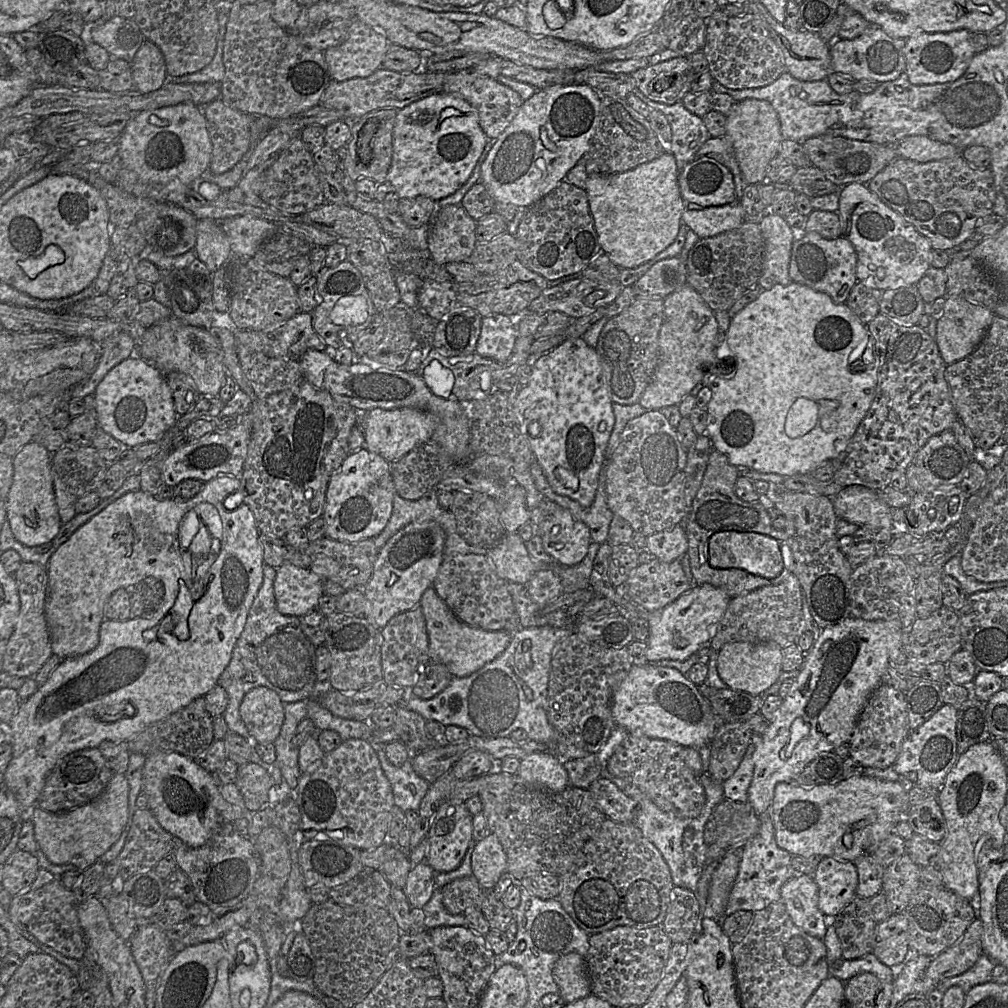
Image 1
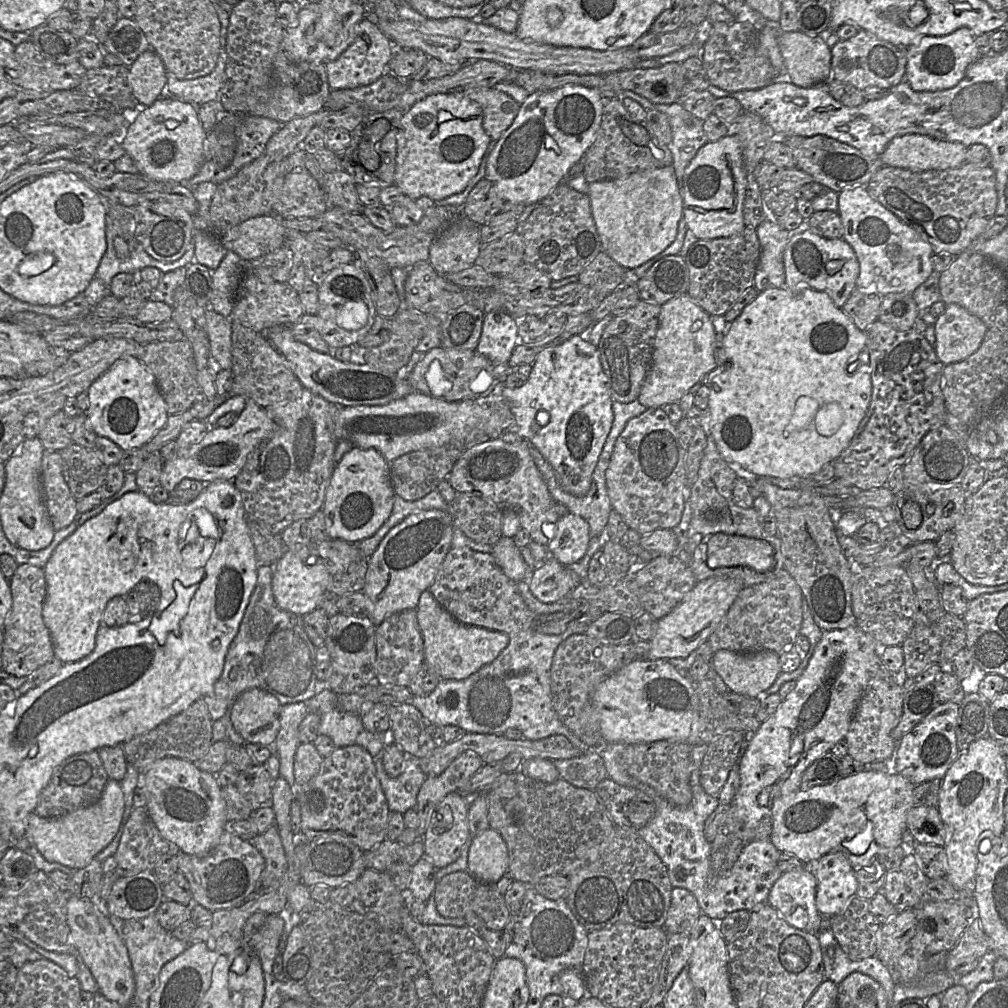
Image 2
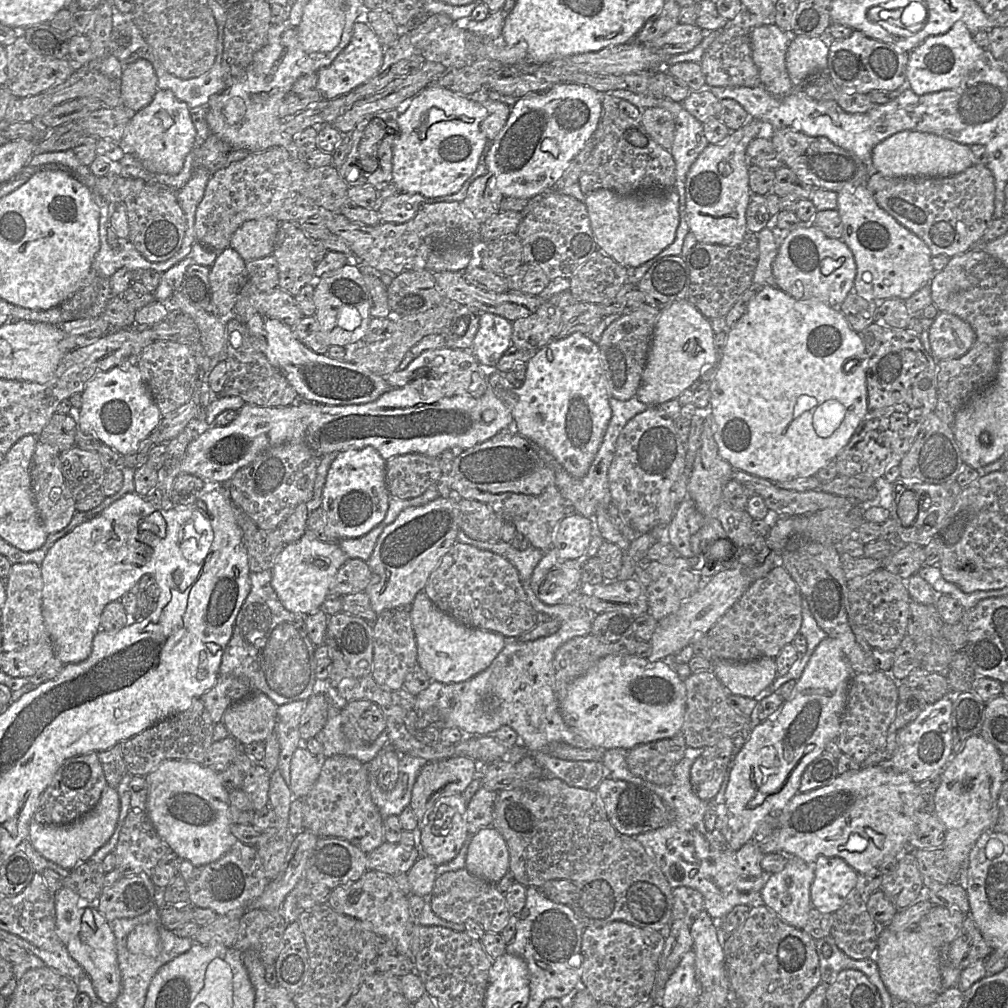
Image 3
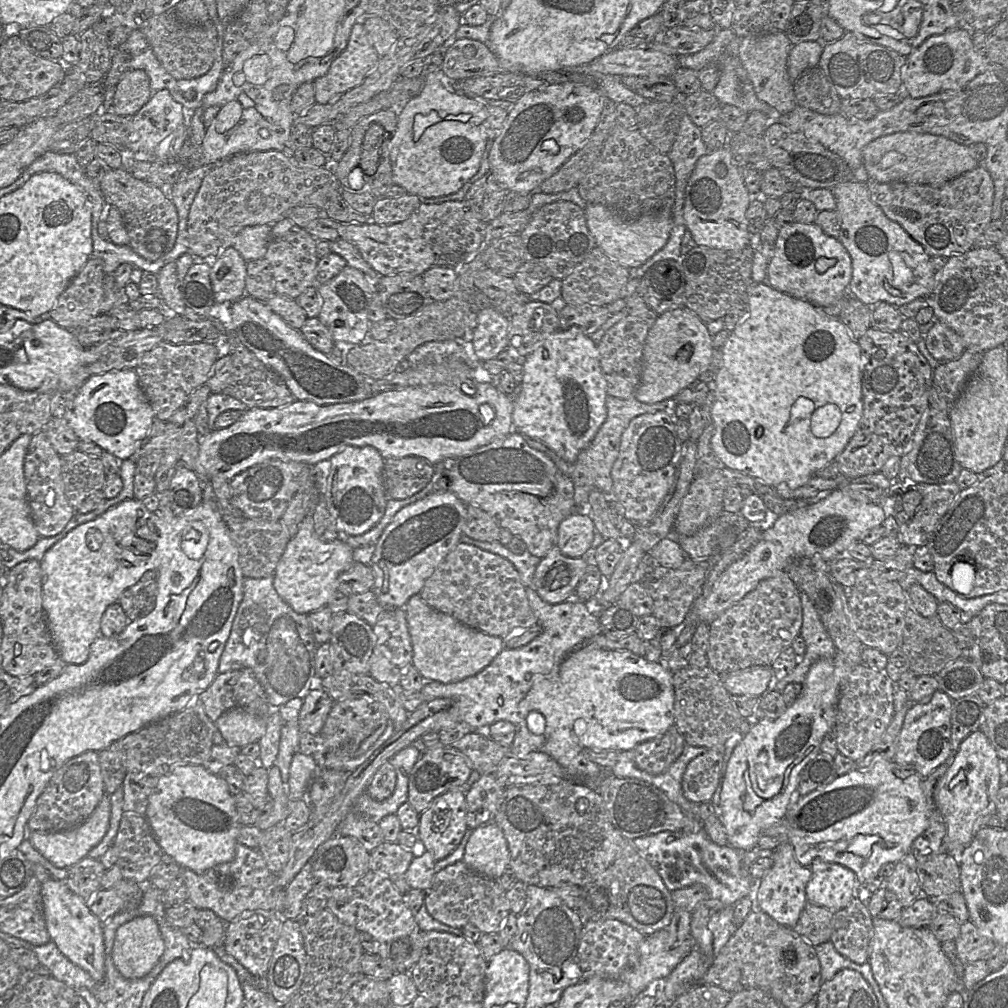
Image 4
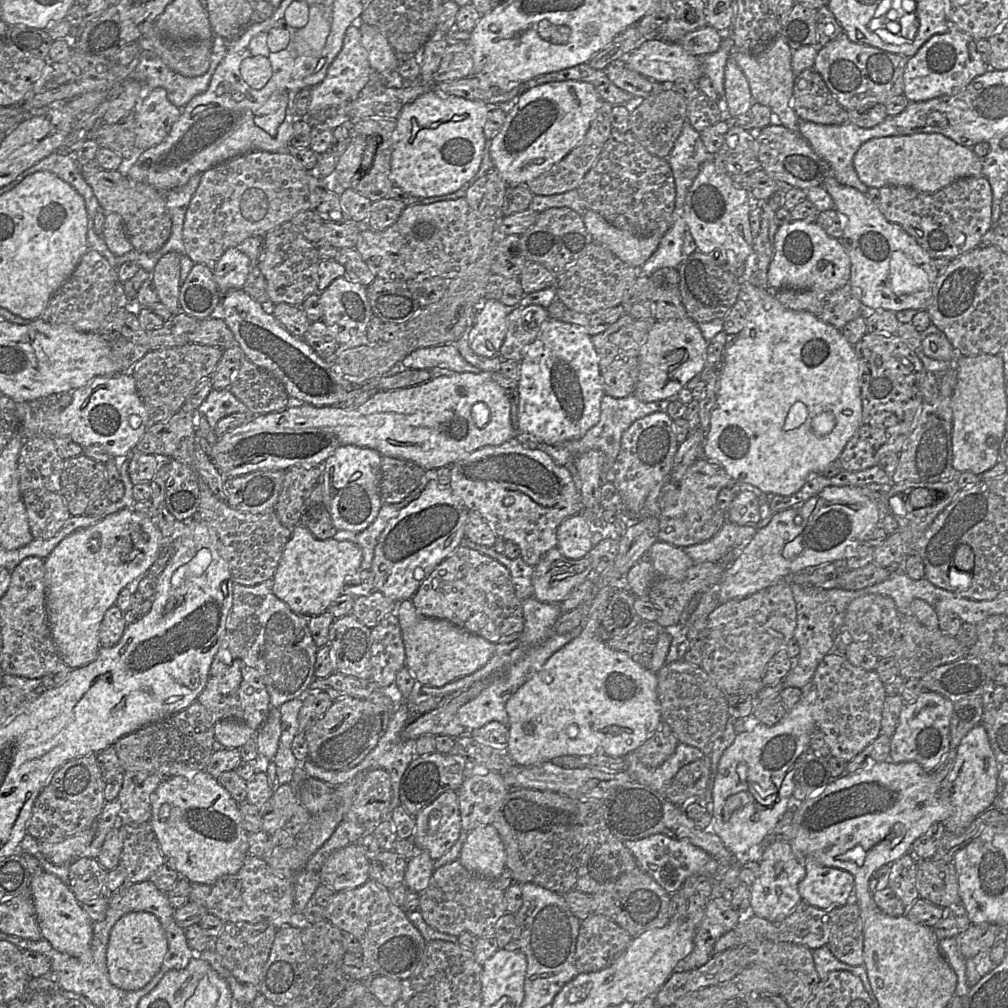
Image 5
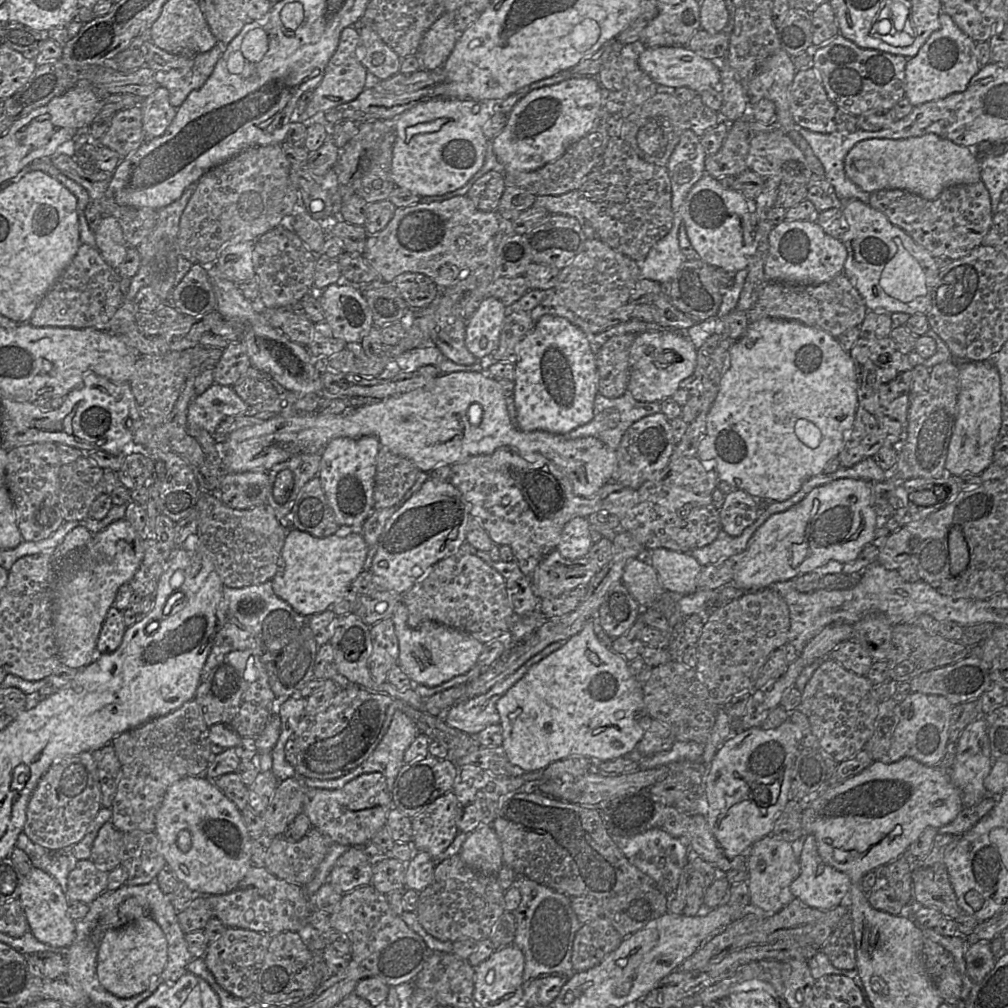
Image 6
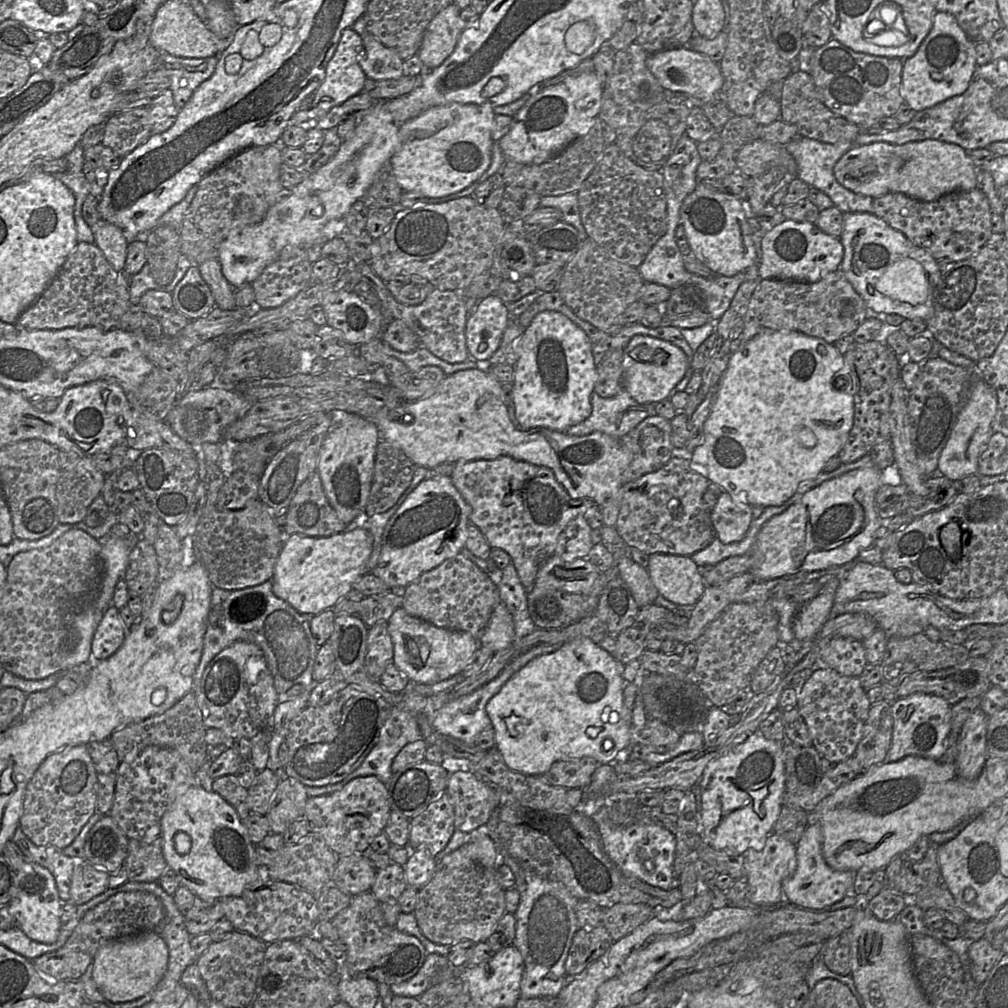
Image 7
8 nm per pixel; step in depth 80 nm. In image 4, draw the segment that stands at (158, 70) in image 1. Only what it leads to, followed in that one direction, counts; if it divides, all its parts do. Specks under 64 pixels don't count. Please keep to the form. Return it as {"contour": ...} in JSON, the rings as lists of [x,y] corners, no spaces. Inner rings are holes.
{"contour":[[[127,69],[119,83],[116,86],[116,92],[114,94],[112,105],[110,106],[110,109],[101,109],[106,110],[106,112],[111,112],[113,114],[119,115],[119,116],[134,116],[152,97],[153,91],[150,87],[150,79],[147,73],[142,69]]]}

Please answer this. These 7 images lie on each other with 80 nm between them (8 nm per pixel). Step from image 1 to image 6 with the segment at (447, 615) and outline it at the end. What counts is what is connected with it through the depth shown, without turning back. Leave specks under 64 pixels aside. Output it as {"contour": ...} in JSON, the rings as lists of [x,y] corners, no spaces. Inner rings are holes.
{"contour":[[[401,601],[392,616],[399,643],[397,666],[415,685],[439,686],[452,678],[465,674],[476,664],[484,644],[469,633],[434,621],[423,621],[417,627],[408,624],[409,611]]]}

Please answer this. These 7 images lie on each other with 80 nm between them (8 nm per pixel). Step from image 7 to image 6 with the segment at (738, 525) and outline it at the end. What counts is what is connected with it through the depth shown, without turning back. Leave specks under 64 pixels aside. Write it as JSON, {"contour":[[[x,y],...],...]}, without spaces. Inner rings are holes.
{"contour":[[[735,490],[726,495],[719,510],[722,530],[737,537],[759,517],[755,497],[743,490]]]}

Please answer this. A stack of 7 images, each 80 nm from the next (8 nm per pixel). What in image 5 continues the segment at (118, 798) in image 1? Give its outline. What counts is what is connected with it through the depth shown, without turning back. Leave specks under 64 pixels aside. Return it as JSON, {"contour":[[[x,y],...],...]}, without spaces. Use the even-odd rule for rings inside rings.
{"contour":[[[92,826],[59,843],[38,842],[43,855],[55,865],[70,864],[83,857],[83,850],[93,841],[96,827]]]}

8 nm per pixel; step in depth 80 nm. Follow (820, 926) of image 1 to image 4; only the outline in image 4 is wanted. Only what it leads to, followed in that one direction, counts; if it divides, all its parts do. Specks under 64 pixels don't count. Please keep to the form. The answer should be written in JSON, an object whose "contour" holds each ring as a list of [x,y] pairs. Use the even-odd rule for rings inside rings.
{"contour":[[[788,842],[774,849],[771,858],[772,867],[759,880],[755,908],[765,912],[779,924],[792,928],[807,903],[805,888],[811,878],[811,870],[796,860],[793,847]]]}

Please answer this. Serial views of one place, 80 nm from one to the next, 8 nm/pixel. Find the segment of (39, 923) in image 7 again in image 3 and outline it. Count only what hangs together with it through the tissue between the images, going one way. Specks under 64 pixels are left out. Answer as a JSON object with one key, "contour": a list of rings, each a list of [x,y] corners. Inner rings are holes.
{"contour":[[[63,886],[54,893],[56,932],[70,956],[83,968],[92,982],[96,996],[103,1004],[114,1005],[121,987],[116,938],[103,915],[75,892]]]}

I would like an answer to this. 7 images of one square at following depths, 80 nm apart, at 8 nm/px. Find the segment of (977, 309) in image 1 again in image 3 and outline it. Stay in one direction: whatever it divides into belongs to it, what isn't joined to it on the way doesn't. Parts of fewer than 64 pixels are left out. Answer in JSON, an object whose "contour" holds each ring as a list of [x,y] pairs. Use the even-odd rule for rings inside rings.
{"contour":[[[947,312],[938,313],[928,332],[933,359],[936,361],[960,358],[977,340],[967,322]]]}

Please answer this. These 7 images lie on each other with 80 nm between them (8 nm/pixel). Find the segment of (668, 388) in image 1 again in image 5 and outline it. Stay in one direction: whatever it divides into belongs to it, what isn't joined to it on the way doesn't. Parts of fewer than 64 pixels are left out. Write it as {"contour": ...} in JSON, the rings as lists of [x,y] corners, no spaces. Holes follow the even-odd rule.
{"contour":[[[691,318],[657,320],[639,353],[639,375],[633,395],[644,403],[677,398],[678,393],[705,367],[708,343]]]}

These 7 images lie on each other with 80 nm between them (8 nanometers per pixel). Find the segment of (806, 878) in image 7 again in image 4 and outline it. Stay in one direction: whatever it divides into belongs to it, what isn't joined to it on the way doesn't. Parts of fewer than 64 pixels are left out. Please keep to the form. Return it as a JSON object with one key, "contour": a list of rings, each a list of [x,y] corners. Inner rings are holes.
{"contour":[[[814,859],[809,866],[811,878],[805,892],[807,902],[836,912],[859,893],[855,873],[838,863]]]}

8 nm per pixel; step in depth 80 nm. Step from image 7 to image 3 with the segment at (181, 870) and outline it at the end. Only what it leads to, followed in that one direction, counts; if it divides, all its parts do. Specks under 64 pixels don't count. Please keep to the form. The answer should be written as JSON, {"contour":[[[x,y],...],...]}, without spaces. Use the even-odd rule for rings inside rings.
{"contour":[[[164,760],[145,778],[148,784],[147,813],[159,837],[180,859],[202,866],[218,860],[239,841],[231,832],[234,824],[230,811],[229,791],[223,786],[220,772],[201,763],[187,760]]]}

